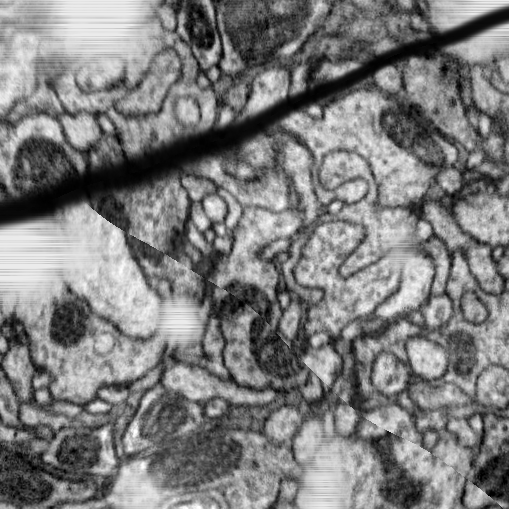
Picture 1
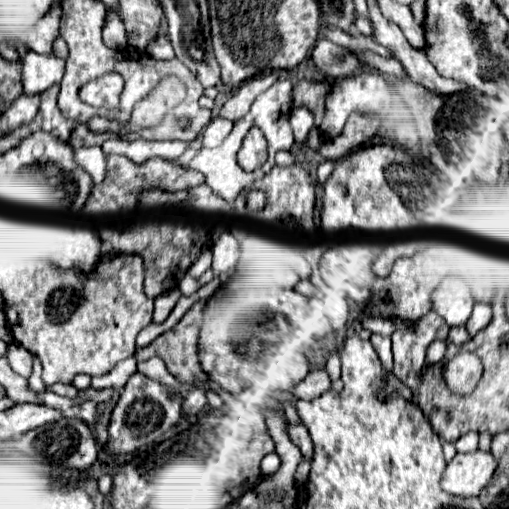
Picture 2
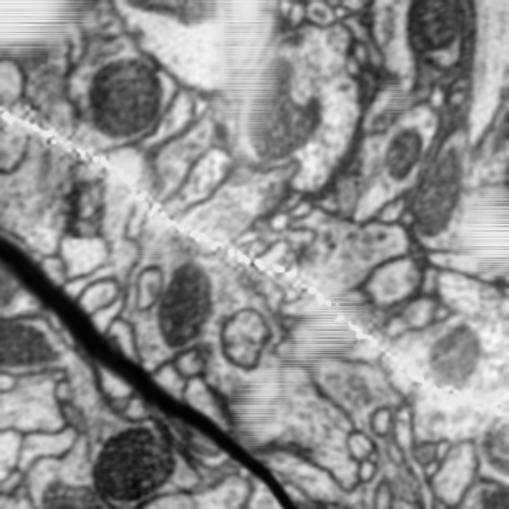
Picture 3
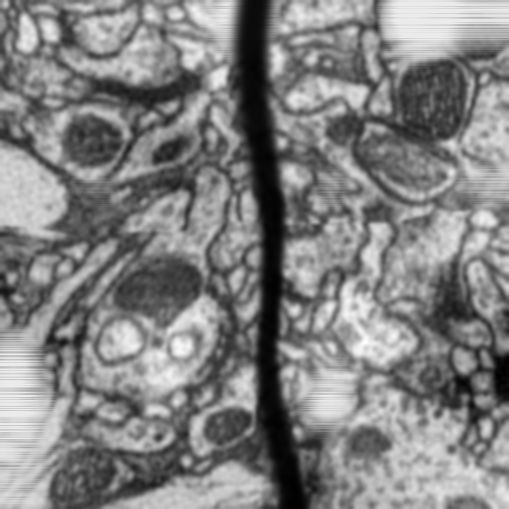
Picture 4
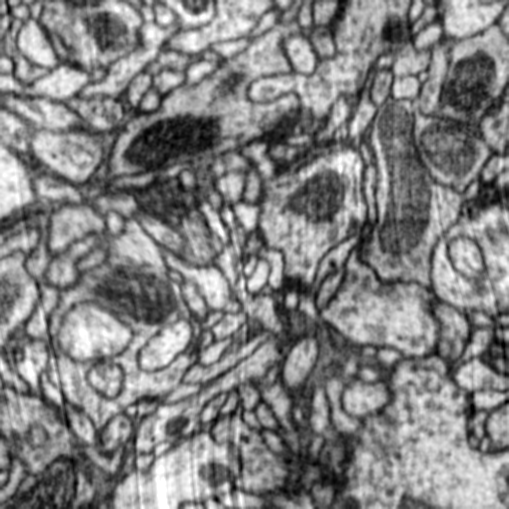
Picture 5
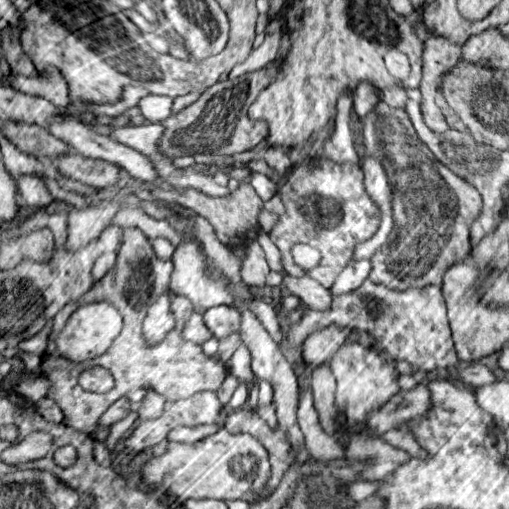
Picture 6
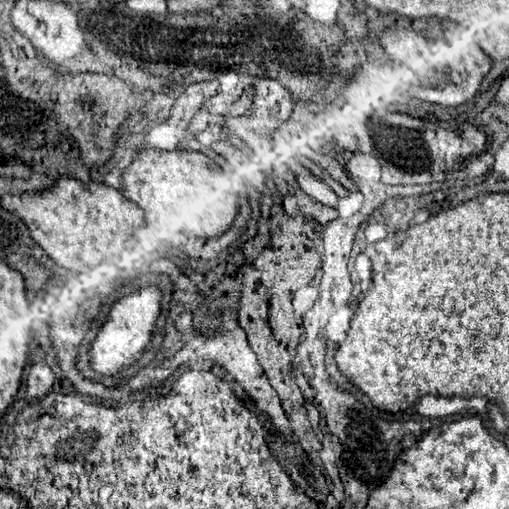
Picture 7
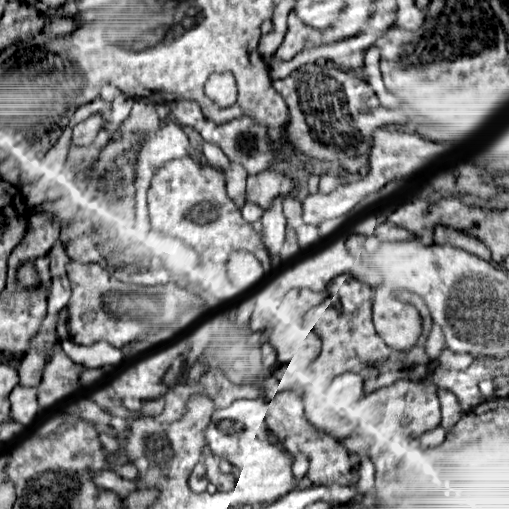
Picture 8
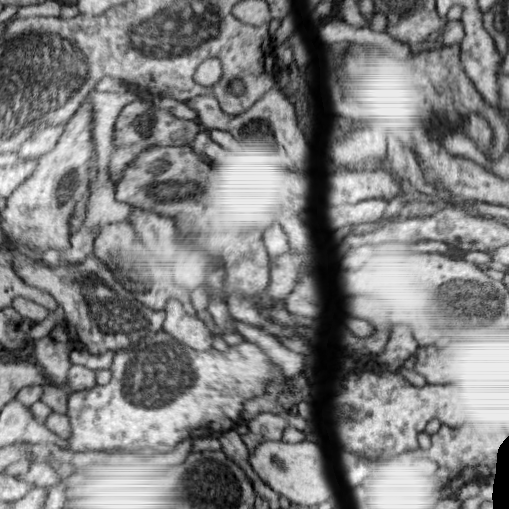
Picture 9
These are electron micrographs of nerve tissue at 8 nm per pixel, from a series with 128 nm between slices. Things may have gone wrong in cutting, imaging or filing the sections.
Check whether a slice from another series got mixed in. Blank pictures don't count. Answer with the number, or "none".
7

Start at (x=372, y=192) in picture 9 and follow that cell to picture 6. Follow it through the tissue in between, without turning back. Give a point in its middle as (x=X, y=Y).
(x=36, y=141)

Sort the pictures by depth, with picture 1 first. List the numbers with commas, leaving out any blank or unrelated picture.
1, 2, 3, 4, 5, 6, 8, 9

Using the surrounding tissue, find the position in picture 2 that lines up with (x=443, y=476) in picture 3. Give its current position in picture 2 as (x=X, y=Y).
(x=481, y=449)

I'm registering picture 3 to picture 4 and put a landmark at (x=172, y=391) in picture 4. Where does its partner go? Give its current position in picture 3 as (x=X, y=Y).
(x=364, y=121)

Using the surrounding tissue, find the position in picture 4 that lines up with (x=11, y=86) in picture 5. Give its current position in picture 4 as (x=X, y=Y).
(x=17, y=89)

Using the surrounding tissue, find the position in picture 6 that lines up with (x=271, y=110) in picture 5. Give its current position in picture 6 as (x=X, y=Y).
(x=262, y=116)

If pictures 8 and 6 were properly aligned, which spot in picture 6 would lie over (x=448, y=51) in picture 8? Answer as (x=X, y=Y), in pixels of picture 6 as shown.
(x=90, y=35)

